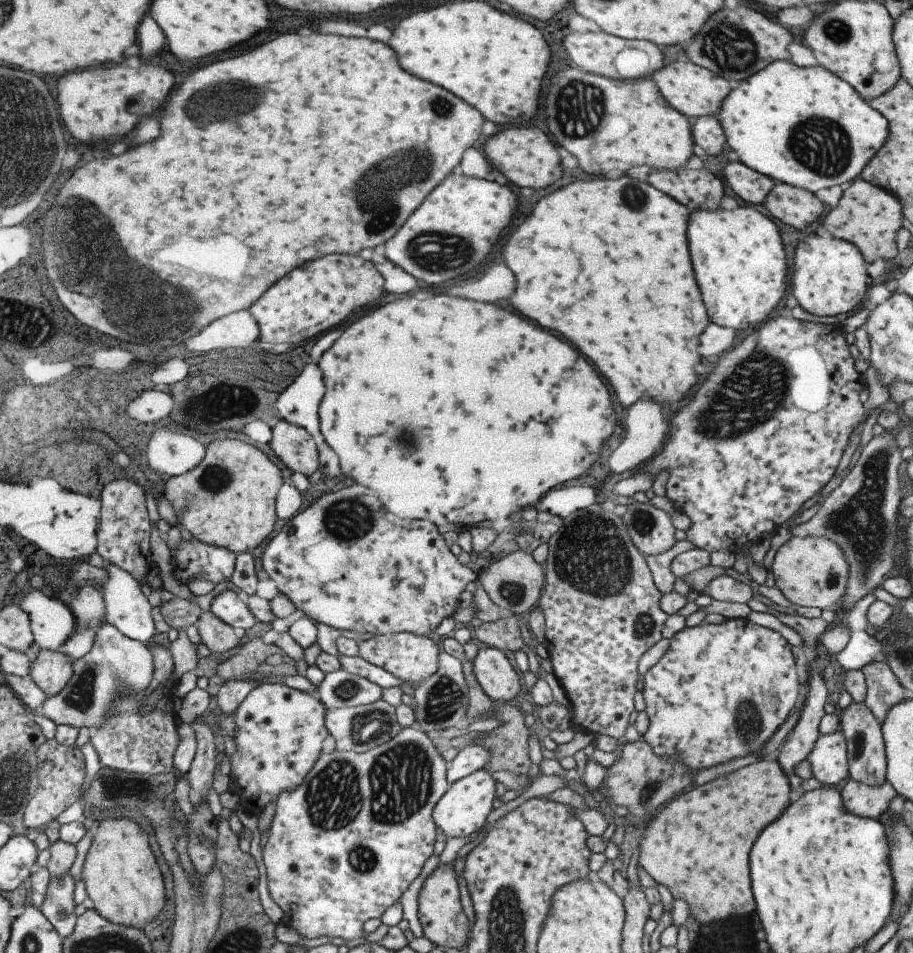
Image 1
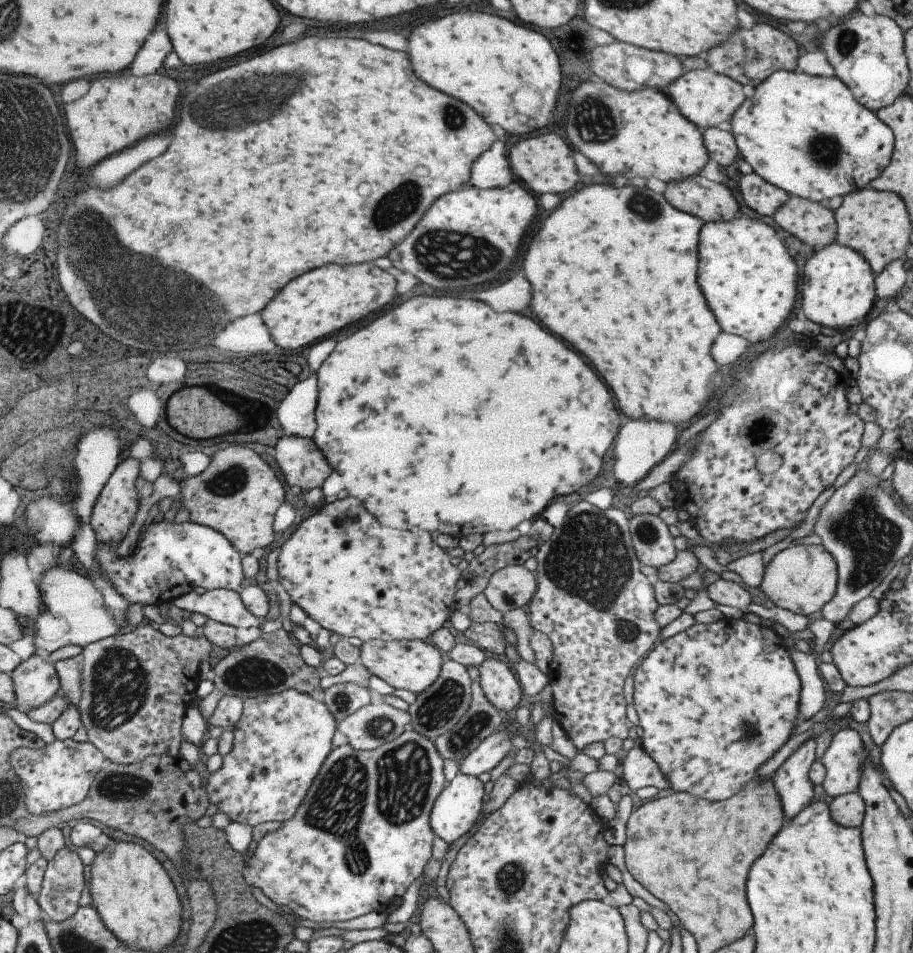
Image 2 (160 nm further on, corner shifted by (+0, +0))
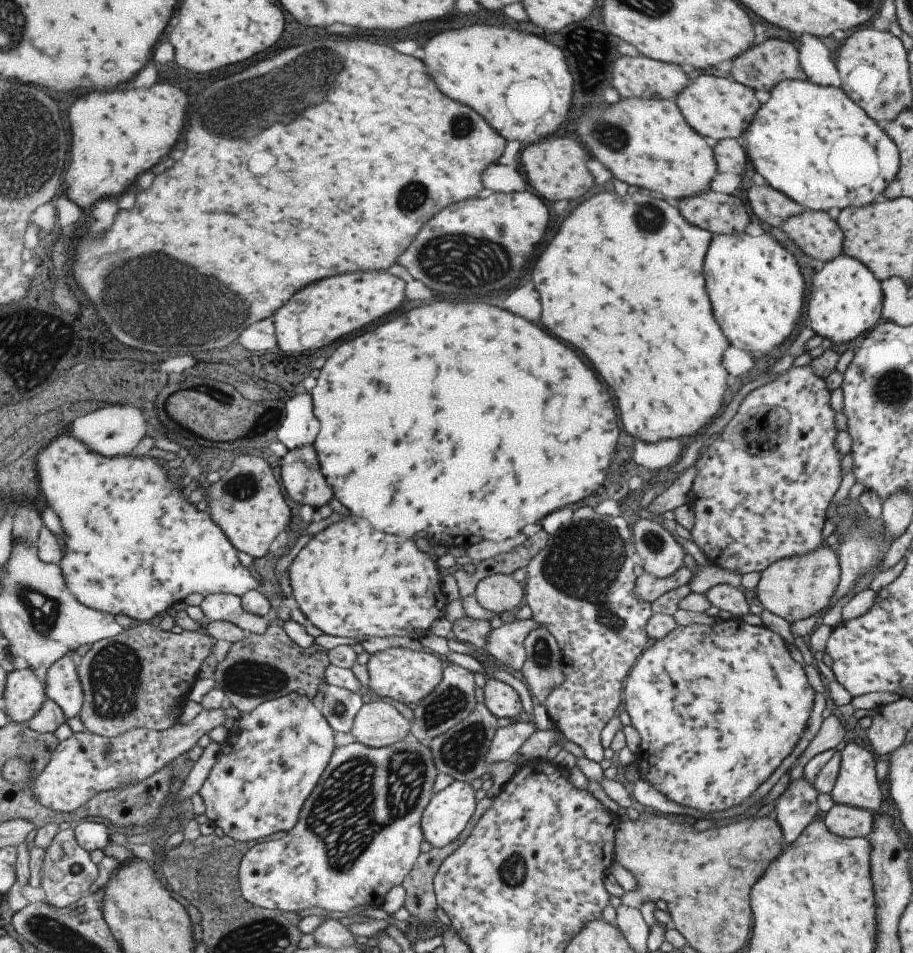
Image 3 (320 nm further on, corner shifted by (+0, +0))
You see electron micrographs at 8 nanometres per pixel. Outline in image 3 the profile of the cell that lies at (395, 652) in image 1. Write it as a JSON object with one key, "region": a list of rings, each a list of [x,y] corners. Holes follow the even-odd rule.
{"region":[[[395,647],[370,655],[367,663],[370,681],[368,688],[376,695],[407,704],[419,704],[443,681],[443,660],[435,653]]]}

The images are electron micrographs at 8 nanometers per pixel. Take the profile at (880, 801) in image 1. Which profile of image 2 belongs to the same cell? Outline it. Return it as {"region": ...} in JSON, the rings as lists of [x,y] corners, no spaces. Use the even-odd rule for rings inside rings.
{"region":[[[858,793],[833,797],[828,809],[835,824],[848,829],[860,828],[864,815],[864,802]]]}

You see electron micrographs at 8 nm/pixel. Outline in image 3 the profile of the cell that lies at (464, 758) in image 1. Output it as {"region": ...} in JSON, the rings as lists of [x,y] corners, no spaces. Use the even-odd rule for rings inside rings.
{"region":[[[518,720],[498,728],[489,745],[488,761],[490,763],[508,761],[535,731],[535,725],[532,722]]]}

